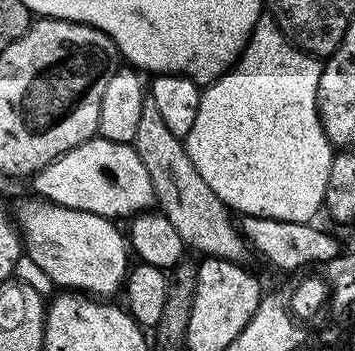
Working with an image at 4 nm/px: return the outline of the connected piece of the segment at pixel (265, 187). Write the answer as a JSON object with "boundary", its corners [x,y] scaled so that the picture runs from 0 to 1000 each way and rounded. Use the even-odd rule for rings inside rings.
{"boundary":[[[732,48],[713,83],[704,117],[696,120],[696,137],[673,162],[673,177],[651,199],[637,202],[625,219],[603,225],[569,251],[566,311],[555,311],[555,333],[544,333],[544,368],[532,368],[521,410],[555,490],[566,493],[580,524],[597,533],[600,550],[645,584],[654,604],[673,601],[676,615],[732,613],[780,630],[873,635],[890,621],[885,613],[904,601],[915,561],[915,516],[927,516],[927,470],[938,439],[932,405],[924,402],[921,382],[910,376],[893,311],[893,242],[907,205],[910,179],[890,160],[868,157],[862,145],[845,145],[839,134],[820,131],[817,117],[797,103],[797,91],[789,88],[772,54]]]}

